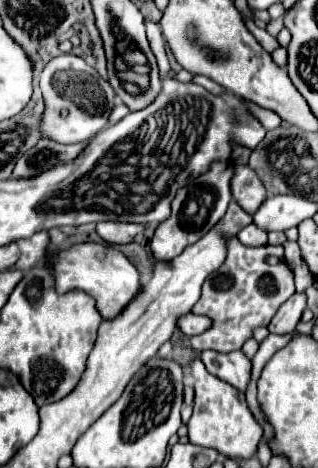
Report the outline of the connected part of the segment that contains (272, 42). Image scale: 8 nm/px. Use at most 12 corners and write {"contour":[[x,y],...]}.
{"contour":[[243,18],[247,30],[271,52],[279,44],[275,36],[255,26],[253,18]]}

